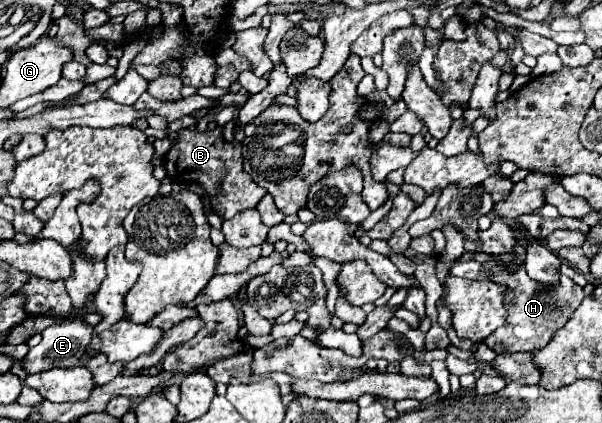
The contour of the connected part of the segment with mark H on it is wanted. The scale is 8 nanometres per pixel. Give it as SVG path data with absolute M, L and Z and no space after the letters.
M520 263L514 273L506 269L500 275L490 277L494 283L500 283L508 287L508 299L504 299L504 307L508 311L504 327L500 327L494 335L490 335L484 343L494 353L514 353L514 351L534 351L544 347L550 337L564 327L564 323L572 317L572 311L582 303L584 291L580 285L576 285L570 277L562 275L560 281L554 287L540 287L534 279L528 279L528 273L524 271L524 265Z

